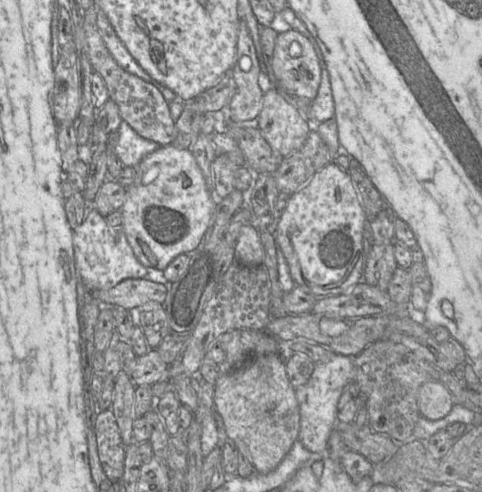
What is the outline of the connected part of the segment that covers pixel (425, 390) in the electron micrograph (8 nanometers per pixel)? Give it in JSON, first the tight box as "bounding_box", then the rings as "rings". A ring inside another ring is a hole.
{"bounding_box":[417,380,452,420],"rings":[[[439,380],[423,383],[418,389],[417,405],[419,413],[429,420],[444,418],[452,409],[452,396]]]}

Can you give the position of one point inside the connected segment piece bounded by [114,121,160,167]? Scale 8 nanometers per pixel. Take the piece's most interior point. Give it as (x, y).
(131, 148)

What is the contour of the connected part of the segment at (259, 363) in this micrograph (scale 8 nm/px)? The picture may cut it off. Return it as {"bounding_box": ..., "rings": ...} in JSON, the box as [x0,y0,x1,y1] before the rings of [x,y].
{"bounding_box":[214,353,300,474],"rings":[[[266,353],[251,357],[240,368],[220,377],[214,384],[214,409],[222,418],[227,437],[252,463],[254,471],[266,474],[274,470],[298,439],[300,415],[284,359],[280,354]]]}

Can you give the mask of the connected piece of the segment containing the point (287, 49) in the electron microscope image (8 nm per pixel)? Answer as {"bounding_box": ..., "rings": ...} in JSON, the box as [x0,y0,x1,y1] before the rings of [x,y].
{"bounding_box":[272,30,321,101],"rings":[[[297,30],[278,34],[272,68],[278,82],[293,95],[313,101],[321,82],[321,68],[309,39]]]}

